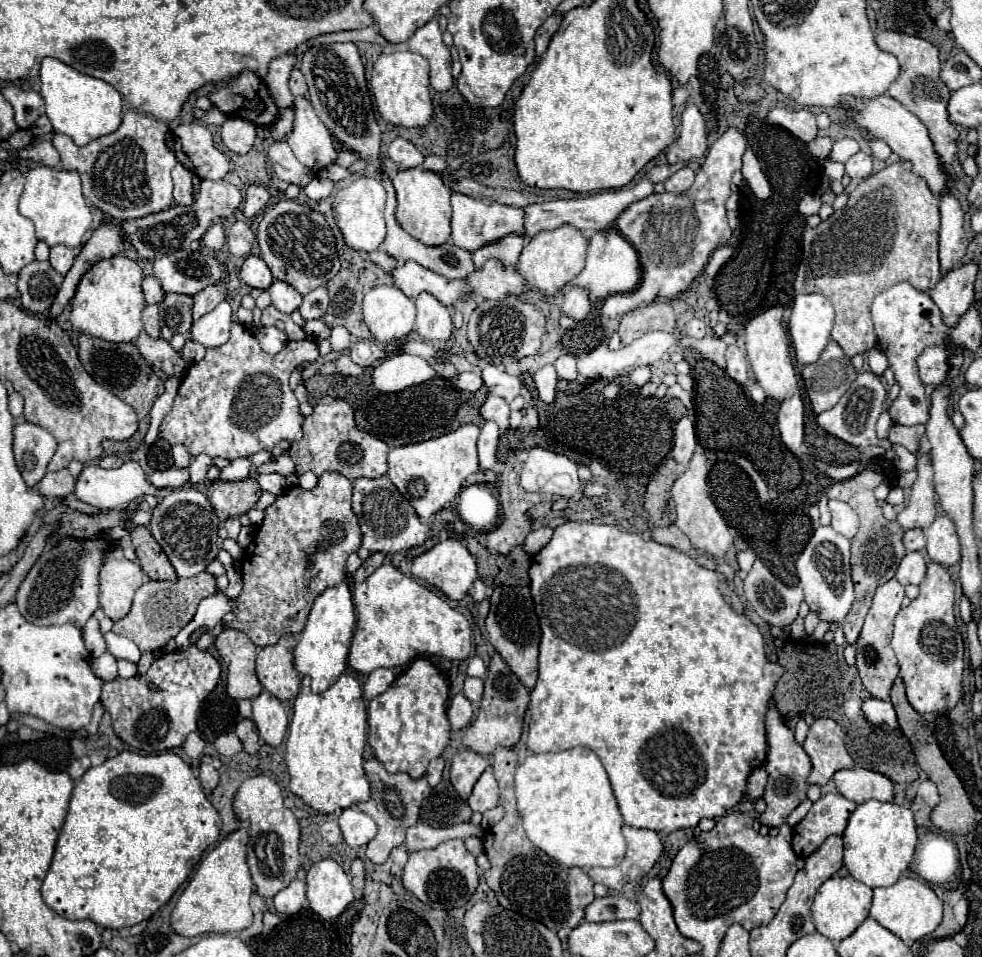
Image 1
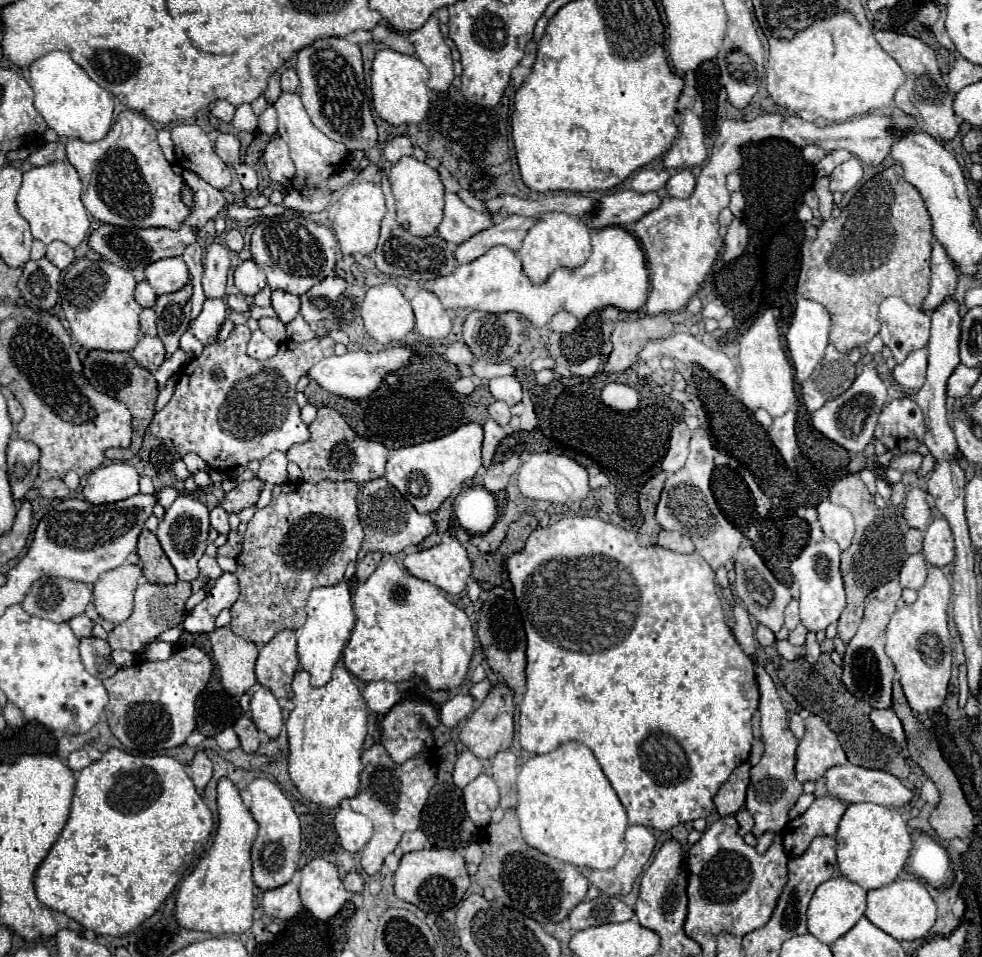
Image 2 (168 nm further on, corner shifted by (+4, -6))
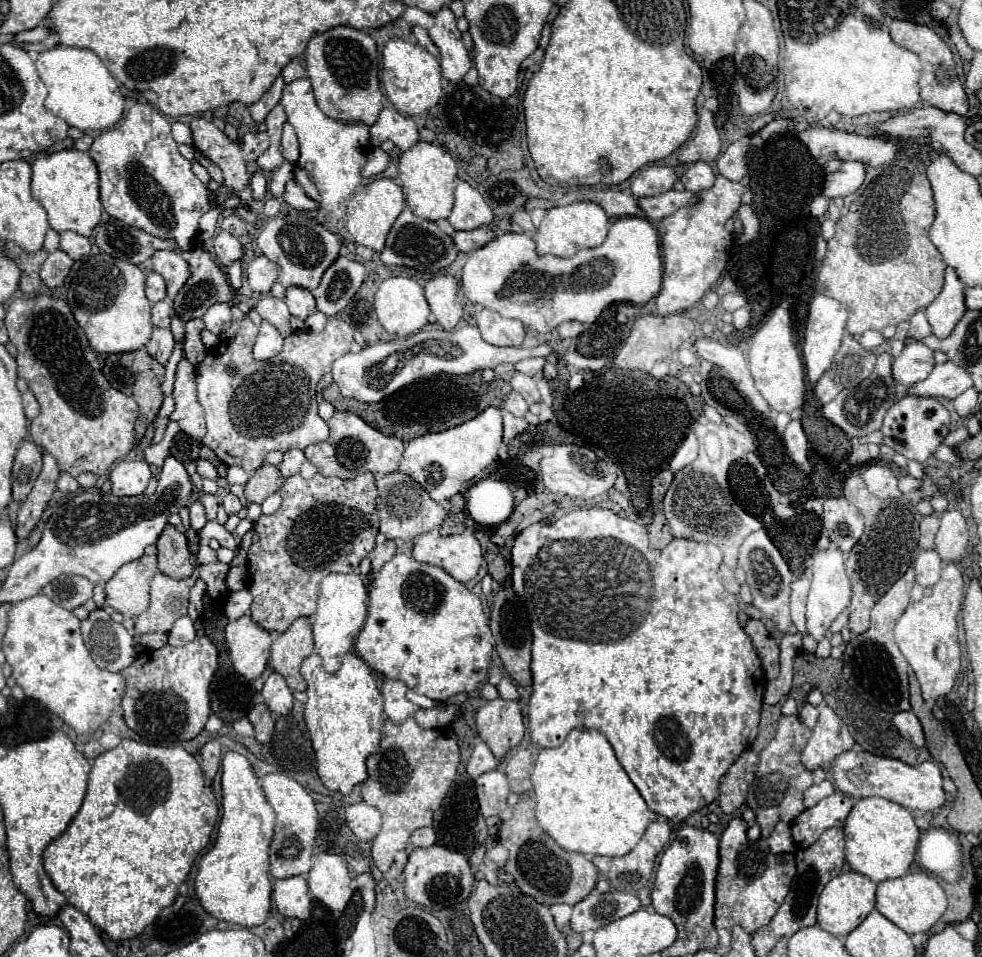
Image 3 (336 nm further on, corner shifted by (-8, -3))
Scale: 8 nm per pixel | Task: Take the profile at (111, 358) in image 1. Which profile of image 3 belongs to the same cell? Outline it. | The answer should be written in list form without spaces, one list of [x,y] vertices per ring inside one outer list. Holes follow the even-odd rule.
[[[134,350],[134,352],[124,352],[124,354],[110,354],[106,358],[106,364],[104,364],[104,376],[108,378],[108,382],[116,390],[134,396],[134,400],[138,402],[140,414],[138,414],[138,420],[136,420],[136,440],[140,440],[144,436],[144,430],[156,420],[158,410],[160,410],[162,400],[164,400],[164,394],[160,390],[160,384],[164,380],[164,366],[160,362],[156,362],[146,350]]]

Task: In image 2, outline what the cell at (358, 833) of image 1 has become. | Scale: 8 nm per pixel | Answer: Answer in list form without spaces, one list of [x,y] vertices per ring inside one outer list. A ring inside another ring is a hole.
[[[340,809],[334,817],[334,827],[342,847],[350,853],[358,853],[374,833],[372,821],[352,809]]]

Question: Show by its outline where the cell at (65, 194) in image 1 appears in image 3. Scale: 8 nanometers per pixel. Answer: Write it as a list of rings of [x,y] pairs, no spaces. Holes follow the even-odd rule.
[[[60,150],[40,156],[32,162],[32,196],[46,208],[48,224],[56,232],[74,230],[82,236],[90,236],[102,216],[102,204],[98,196],[98,168],[88,152]]]

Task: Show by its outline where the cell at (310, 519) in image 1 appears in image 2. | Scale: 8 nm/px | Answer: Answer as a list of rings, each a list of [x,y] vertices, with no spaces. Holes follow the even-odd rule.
[[[320,481],[318,485],[312,485],[312,483],[282,483],[282,485],[276,485],[274,491],[272,491],[272,503],[264,509],[258,509],[256,515],[248,521],[248,529],[244,533],[244,549],[242,553],[236,557],[236,563],[238,563],[238,569],[236,569],[236,577],[238,577],[238,583],[240,583],[240,597],[238,601],[232,605],[230,613],[232,613],[232,631],[236,635],[240,635],[242,639],[246,641],[252,641],[256,645],[264,645],[268,643],[276,633],[284,631],[284,629],[290,629],[290,631],[296,631],[304,625],[306,621],[306,599],[308,599],[308,593],[314,589],[314,587],[328,587],[328,585],[336,585],[344,579],[344,571],[346,571],[346,565],[350,561],[356,561],[356,555],[358,551],[362,549],[362,541],[364,541],[364,531],[362,531],[362,525],[360,525],[360,519],[358,519],[358,509],[356,509],[356,493],[358,493],[358,485],[352,483],[352,481],[344,481],[344,483],[338,483],[338,481]]]

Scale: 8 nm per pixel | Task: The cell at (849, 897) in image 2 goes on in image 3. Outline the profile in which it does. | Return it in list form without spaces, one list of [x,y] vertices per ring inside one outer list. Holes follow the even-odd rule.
[[[858,872],[838,874],[834,880],[830,880],[824,886],[819,896],[818,926],[838,938],[844,938],[874,910],[874,902],[876,902],[874,894],[876,894],[876,884],[868,876]]]

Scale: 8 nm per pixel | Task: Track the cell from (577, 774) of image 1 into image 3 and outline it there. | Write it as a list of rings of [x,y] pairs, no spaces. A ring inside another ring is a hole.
[[[574,728],[558,748],[544,748],[536,758],[532,784],[538,800],[536,818],[542,830],[550,834],[558,842],[558,846],[568,852],[584,854],[592,864],[596,856],[616,857],[628,854],[628,850],[632,850],[636,842],[640,842],[648,824],[658,818],[658,814],[646,806],[638,788],[628,778],[606,736],[598,730]]]

